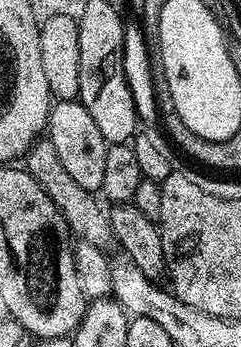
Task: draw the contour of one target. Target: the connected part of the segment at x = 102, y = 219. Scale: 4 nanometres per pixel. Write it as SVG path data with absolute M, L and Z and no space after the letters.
M40 138L32 144L25 157L25 171L42 186L49 198L53 198L72 233L93 242L93 246L101 249L106 249L107 243L112 243L111 222L105 208L103 212L104 205L97 199L96 193L85 190L85 186L77 186L77 181L65 171L65 166L61 166L61 158L57 158L57 150L53 150L51 140Z

